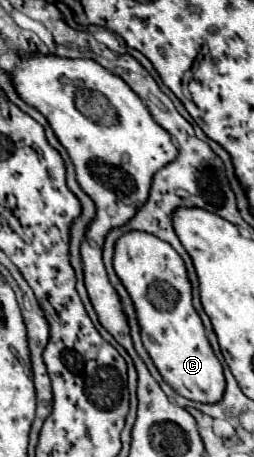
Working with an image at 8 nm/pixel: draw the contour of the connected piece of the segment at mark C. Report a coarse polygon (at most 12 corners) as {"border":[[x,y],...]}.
{"border":[[117,241],[113,267],[143,345],[189,401],[219,403],[223,367],[181,255]]}

